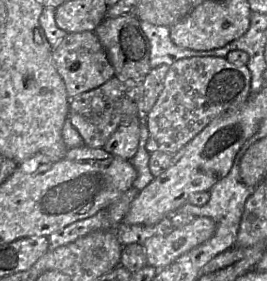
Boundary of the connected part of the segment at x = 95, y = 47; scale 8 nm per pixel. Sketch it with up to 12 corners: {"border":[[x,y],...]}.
{"border":[[68,33],[53,60],[70,100],[115,70],[96,33]]}

